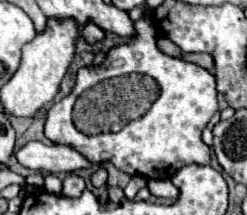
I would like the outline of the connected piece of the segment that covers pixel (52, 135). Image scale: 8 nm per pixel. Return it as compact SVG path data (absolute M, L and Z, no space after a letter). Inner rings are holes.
M136 21L136 37L132 43L124 43L108 51L108 57L98 67L82 67L76 75L76 85L70 95L62 101L54 103L48 111L44 123L44 135L52 143L62 143L74 147L80 155L90 159L92 163L114 163L120 171L128 175L142 175L148 179L166 179L172 177L184 165L208 165L210 163L210 147L202 141L202 129L208 125L212 115L218 111L216 101L216 79L210 71L202 69L200 65L164 55L156 47L154 27L152 21ZM130 73L146 73L152 75L160 85L160 97L154 101L152 109L136 119L130 121L118 133L100 133L100 135L84 135L72 125L72 105L76 97L96 85L102 79L129 75Z

